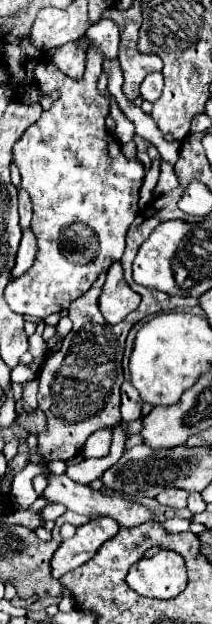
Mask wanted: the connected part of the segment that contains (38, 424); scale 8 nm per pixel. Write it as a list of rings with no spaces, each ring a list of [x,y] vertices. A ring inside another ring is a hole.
[[[17,401],[17,411],[19,411],[19,425],[21,425],[21,429],[25,431],[25,433],[41,433],[41,431],[45,431],[45,415],[43,415],[43,411],[35,411],[35,415],[25,415],[23,413],[23,403],[21,401]]]

